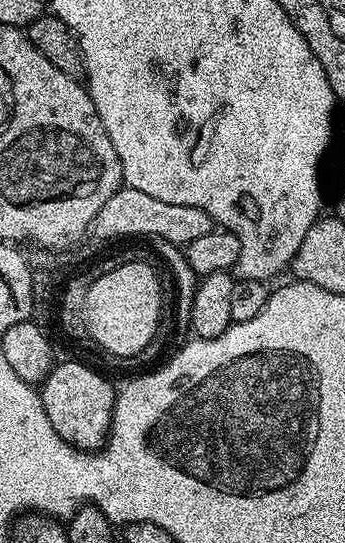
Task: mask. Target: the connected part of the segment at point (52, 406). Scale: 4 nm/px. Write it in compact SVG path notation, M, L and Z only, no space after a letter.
M61 360L41 383L45 415L53 423L53 431L84 451L99 451L111 435L111 415L115 411L116 386L111 386L101 374L79 361Z

